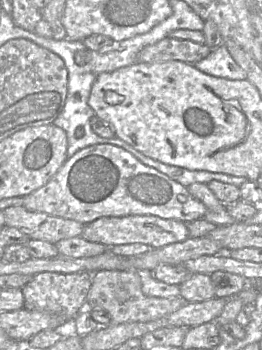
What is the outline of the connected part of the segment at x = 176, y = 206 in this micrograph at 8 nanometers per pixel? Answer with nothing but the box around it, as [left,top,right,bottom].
[23,144,207,225]

